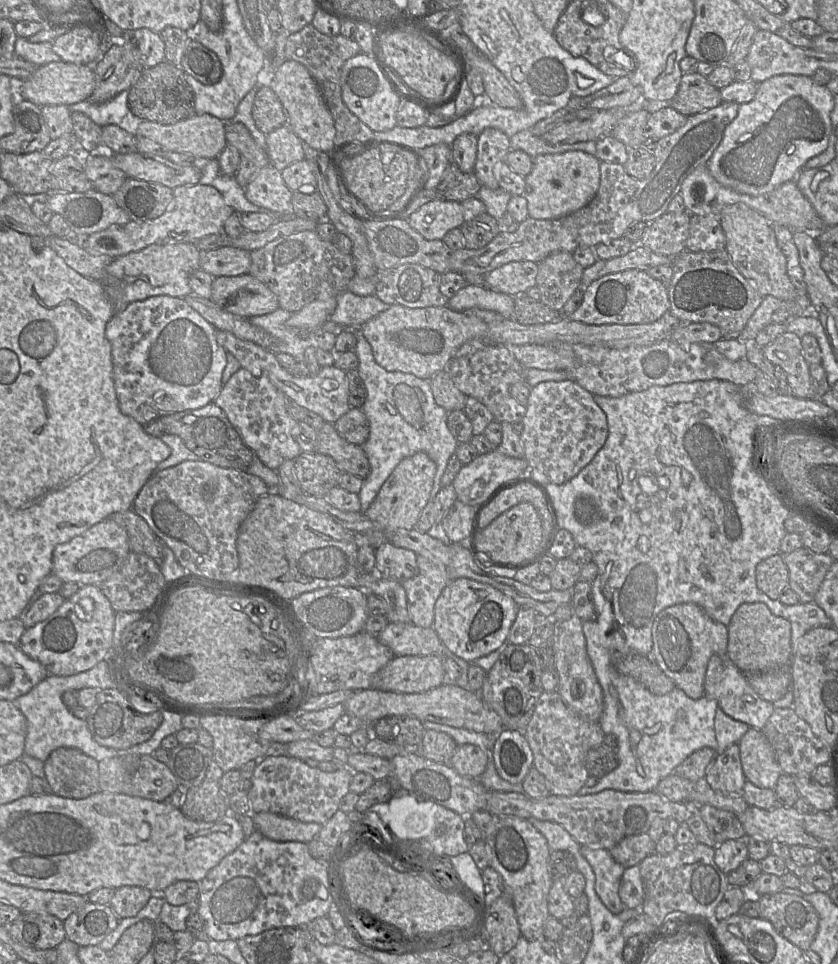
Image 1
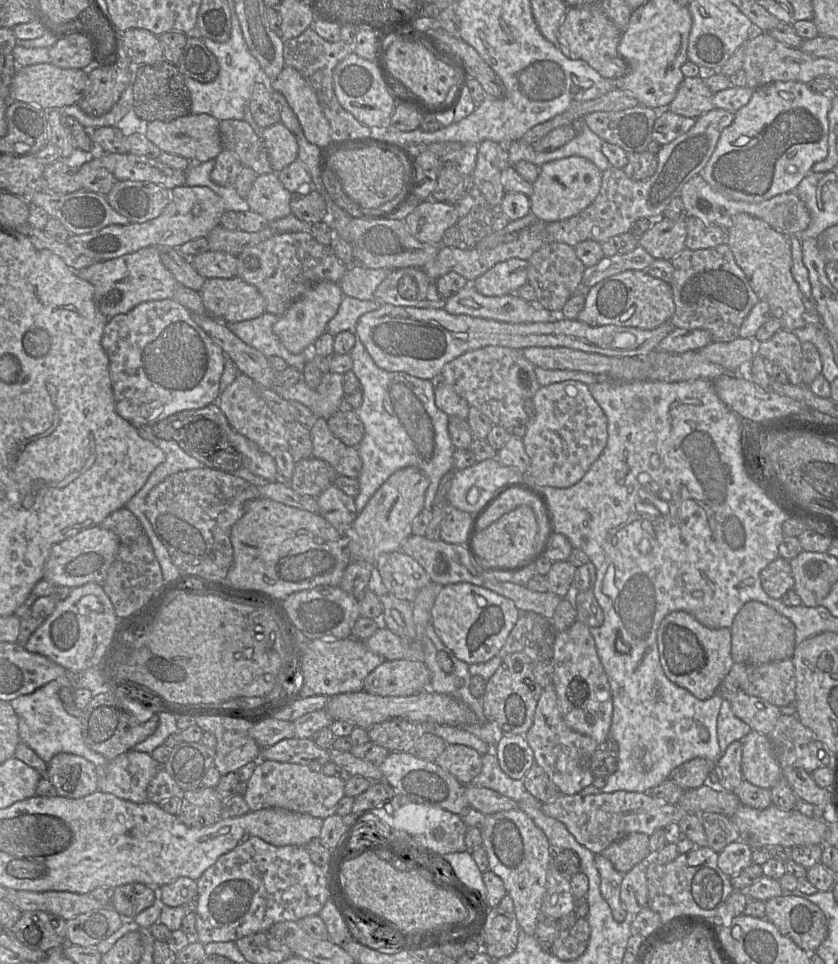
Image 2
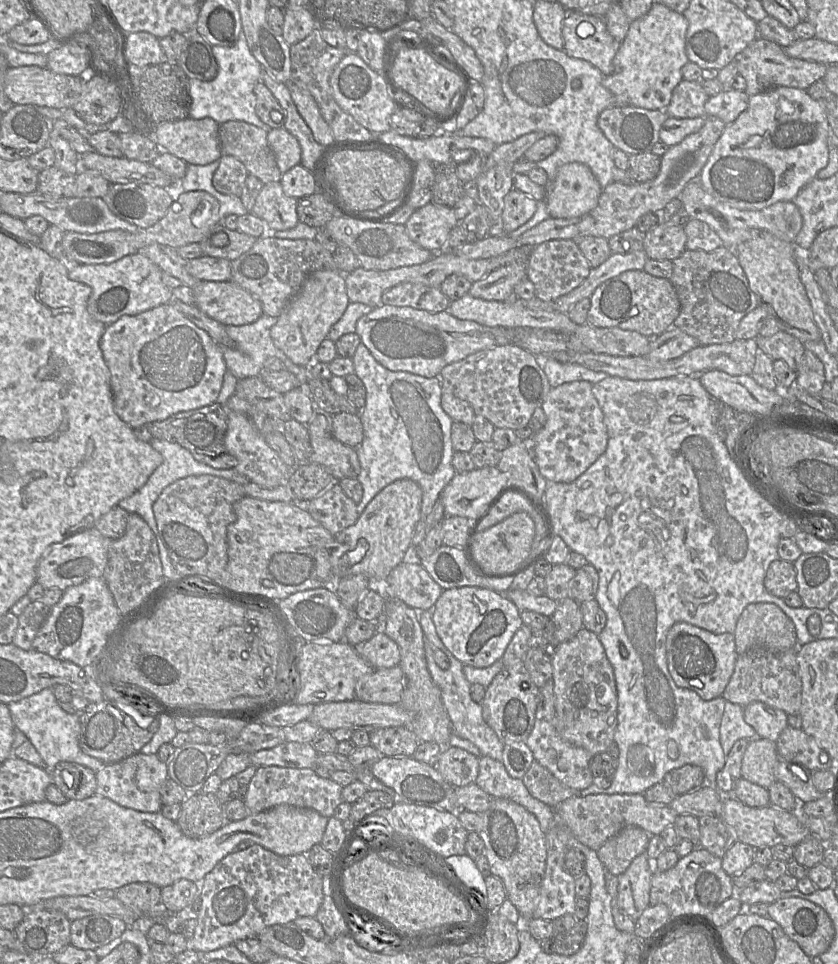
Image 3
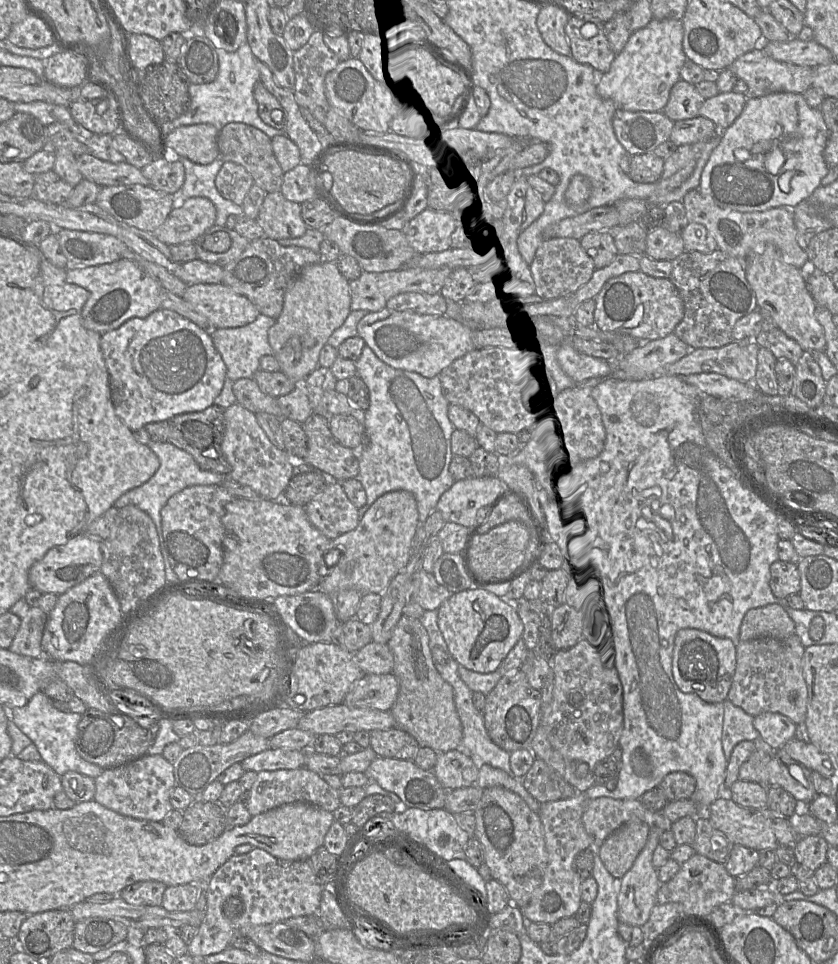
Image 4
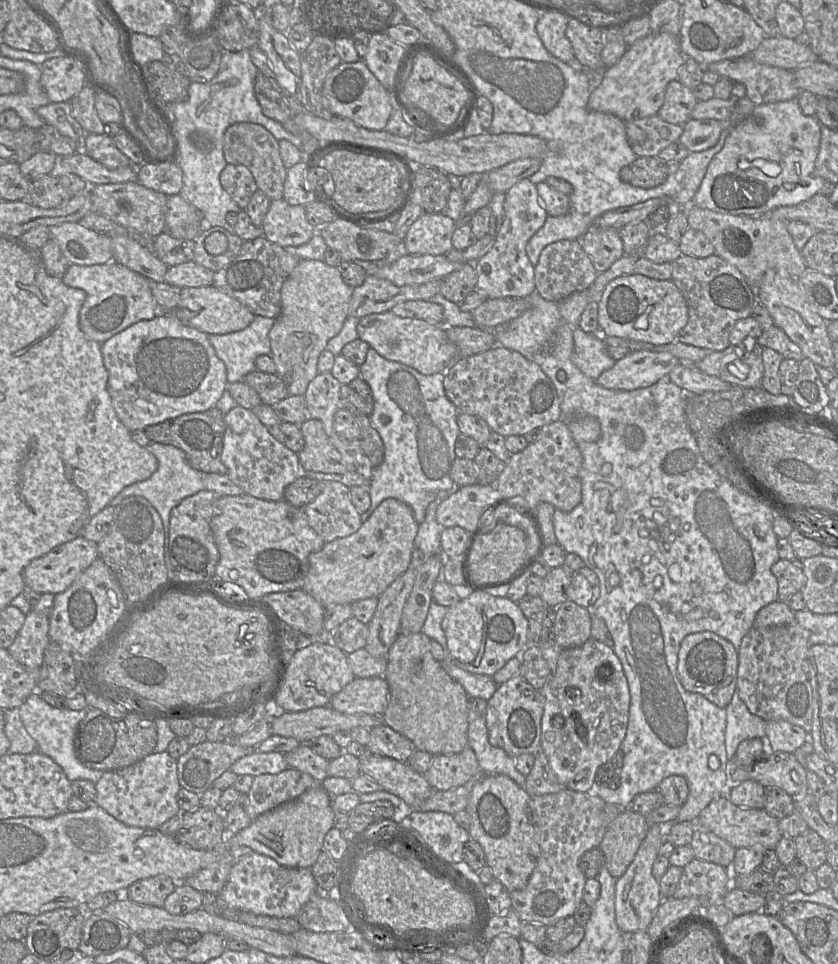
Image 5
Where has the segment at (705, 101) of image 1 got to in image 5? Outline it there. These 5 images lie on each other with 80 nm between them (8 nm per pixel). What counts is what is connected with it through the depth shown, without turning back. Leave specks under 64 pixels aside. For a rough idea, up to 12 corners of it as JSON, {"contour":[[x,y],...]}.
{"contour":[[679,80],[666,88],[658,115],[684,125],[697,102],[692,89]]}

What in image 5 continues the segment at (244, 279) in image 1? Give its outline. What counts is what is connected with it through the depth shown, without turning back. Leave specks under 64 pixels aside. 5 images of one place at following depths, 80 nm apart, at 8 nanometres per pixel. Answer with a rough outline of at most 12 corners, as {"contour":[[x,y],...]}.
{"contour":[[213,285],[182,288],[167,313],[209,335],[243,330],[247,306]]}

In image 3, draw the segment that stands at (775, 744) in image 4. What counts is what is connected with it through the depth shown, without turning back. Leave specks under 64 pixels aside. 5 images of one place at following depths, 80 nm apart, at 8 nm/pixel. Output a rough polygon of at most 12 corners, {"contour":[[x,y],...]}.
{"contour":[[763,702],[743,708],[757,735],[775,742],[787,713]]}

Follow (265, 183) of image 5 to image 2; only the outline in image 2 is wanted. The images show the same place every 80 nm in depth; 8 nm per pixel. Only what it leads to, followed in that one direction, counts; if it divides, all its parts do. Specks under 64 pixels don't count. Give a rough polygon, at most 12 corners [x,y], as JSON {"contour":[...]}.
{"contour":[[222,120],[223,149],[257,175],[273,171],[262,138],[246,121]]}

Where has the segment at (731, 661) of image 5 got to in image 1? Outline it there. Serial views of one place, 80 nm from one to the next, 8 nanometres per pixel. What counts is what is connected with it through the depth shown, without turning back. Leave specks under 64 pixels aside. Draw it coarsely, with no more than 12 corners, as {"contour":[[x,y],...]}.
{"contour":[[694,603],[663,609],[651,657],[692,699],[704,695],[728,627]]}

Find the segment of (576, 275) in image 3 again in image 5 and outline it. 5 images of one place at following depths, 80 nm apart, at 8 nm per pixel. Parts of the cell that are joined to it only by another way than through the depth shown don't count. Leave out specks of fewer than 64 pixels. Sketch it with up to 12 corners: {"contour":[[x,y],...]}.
{"contour":[[577,239],[548,244],[535,290],[559,302],[597,276]]}

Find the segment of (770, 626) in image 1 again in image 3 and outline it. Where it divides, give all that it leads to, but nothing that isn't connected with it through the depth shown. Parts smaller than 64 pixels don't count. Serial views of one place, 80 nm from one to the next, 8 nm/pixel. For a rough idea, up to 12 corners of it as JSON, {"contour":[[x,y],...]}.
{"contour":[[773,603],[747,605],[737,654],[798,647],[793,621]]}

